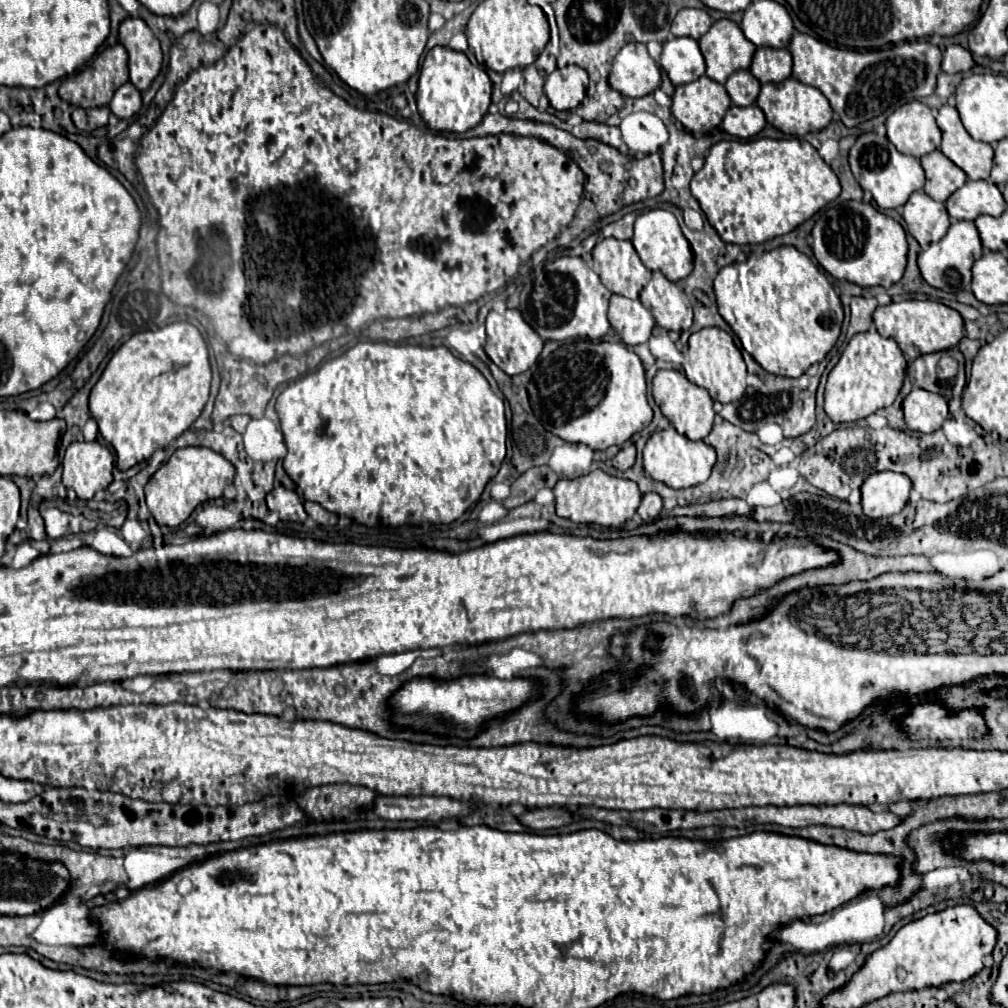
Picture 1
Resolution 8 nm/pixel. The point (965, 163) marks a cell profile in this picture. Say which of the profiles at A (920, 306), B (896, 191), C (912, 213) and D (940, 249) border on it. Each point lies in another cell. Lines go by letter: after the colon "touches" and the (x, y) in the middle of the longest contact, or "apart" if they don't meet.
A: apart
B: apart
C: apart
D: apart

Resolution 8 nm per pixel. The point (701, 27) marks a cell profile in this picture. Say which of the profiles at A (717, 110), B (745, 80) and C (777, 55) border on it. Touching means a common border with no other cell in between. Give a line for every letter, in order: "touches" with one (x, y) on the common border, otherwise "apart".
A: apart
B: apart
C: apart

